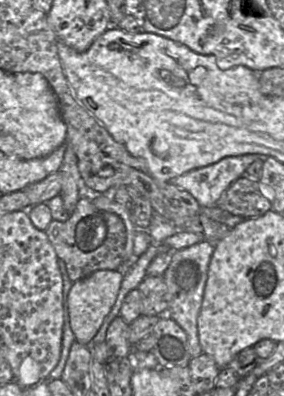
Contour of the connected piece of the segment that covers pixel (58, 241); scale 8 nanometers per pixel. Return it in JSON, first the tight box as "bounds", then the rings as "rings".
{"bounds":[45,197,126,283],"rings":[[[81,197],[67,221],[52,220],[45,230],[57,256],[66,266],[67,274],[74,283],[99,270],[117,270],[124,261],[126,228],[122,219],[114,213],[98,209],[88,197]]]}

